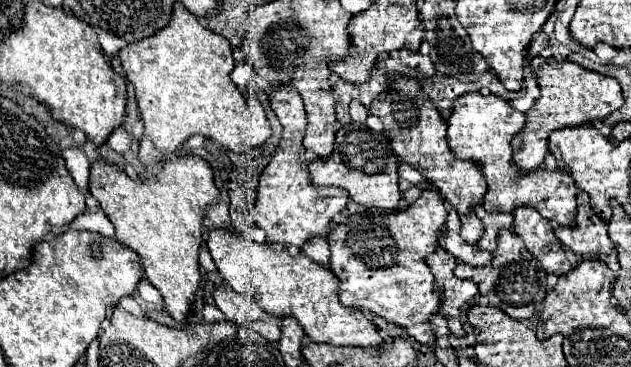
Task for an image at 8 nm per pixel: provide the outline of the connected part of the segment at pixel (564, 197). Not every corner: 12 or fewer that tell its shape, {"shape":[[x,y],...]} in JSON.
{"shape":[[463,93],[447,143],[487,179],[483,207],[531,205],[571,225],[575,179],[521,171],[511,139],[525,115],[497,95]]}

